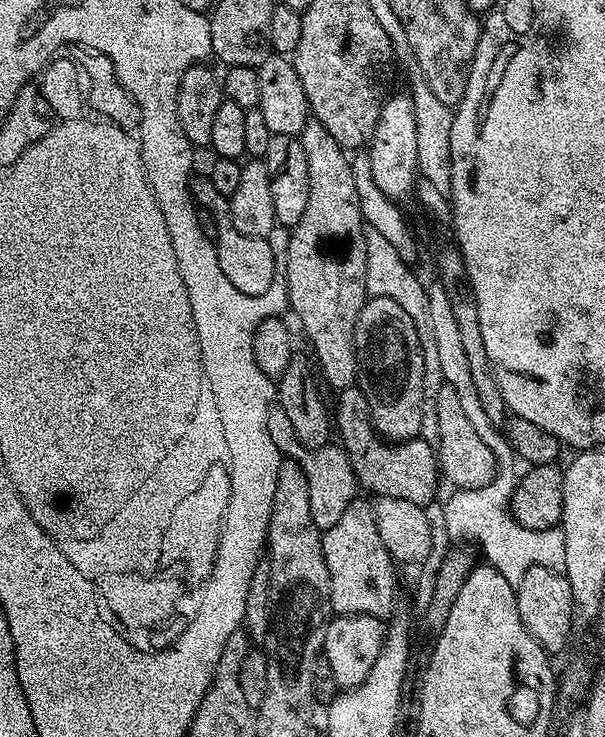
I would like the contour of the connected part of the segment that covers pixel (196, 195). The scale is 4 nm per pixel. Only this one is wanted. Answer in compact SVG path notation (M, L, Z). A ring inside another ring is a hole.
M206 178L201 179L201 184L191 185L192 199L200 208L210 210L214 214L214 226L218 226L218 234L214 241L218 254L218 266L222 266L222 274L242 294L261 296L270 290L274 278L278 275L278 252L268 245L269 241L263 236L247 236L234 226L234 218L230 214L230 197L220 193Z

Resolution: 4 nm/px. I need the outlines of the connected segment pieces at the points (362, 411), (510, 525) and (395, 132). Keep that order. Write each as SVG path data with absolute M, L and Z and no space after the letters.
M358 386L339 389L334 404L334 432L338 443L349 456L350 466L359 480L359 487L373 497L389 495L390 498L402 498L423 506L430 505L436 496L436 483L442 477L438 467L435 447L421 438L389 442L383 439L372 426L368 414L368 405Z
M436 282L428 288L428 294L444 382L454 390L458 390L458 402L462 406L462 414L466 414L470 426L474 426L478 438L482 438L482 442L490 446L490 450L496 456L496 467L499 469L496 477L486 486L466 488L451 493L453 496L449 498L448 505L444 508L444 532L450 539L456 540L452 542L468 542L464 540L476 539L480 543L481 550L484 551L485 558L488 559L485 561L514 586L520 581L522 574L530 570L530 566L563 569L566 562L566 542L563 531L559 527L550 530L530 530L523 528L513 517L510 507L514 491L514 476L512 480L511 472L512 460L514 461L512 447L509 446L503 431L490 422L478 398L474 381L470 378L470 365L466 362L462 337L458 331L458 321L454 319L454 310L450 307L450 298L446 290Z
M392 94L384 101L382 114L378 114L378 126L374 126L374 134L367 145L366 153L370 158L374 182L378 184L378 189L382 190L383 194L395 202L403 202L402 200L407 196L413 195L420 163L418 162L418 122L414 122L414 102L411 95L396 96L396 94Z

